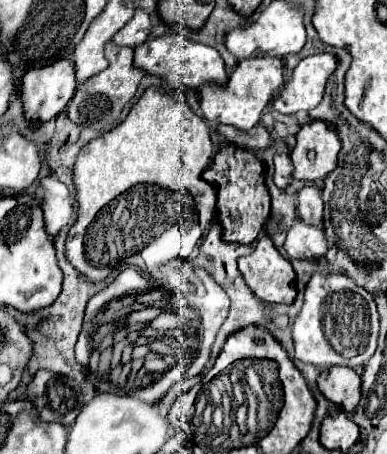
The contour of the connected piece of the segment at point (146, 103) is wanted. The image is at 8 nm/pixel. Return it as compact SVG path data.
M147 88L119 126L85 144L77 156L73 182L79 210L65 244L67 260L93 282L109 276L109 266L93 266L93 262L89 262L89 254L85 254L85 234L93 230L97 214L101 214L109 202L117 202L121 194L129 194L133 186L161 186L161 190L177 190L177 194L185 190L185 194L197 202L197 226L193 226L193 230L203 236L215 218L217 200L213 186L203 180L203 172L211 164L211 152L213 142L207 122L169 92Z

